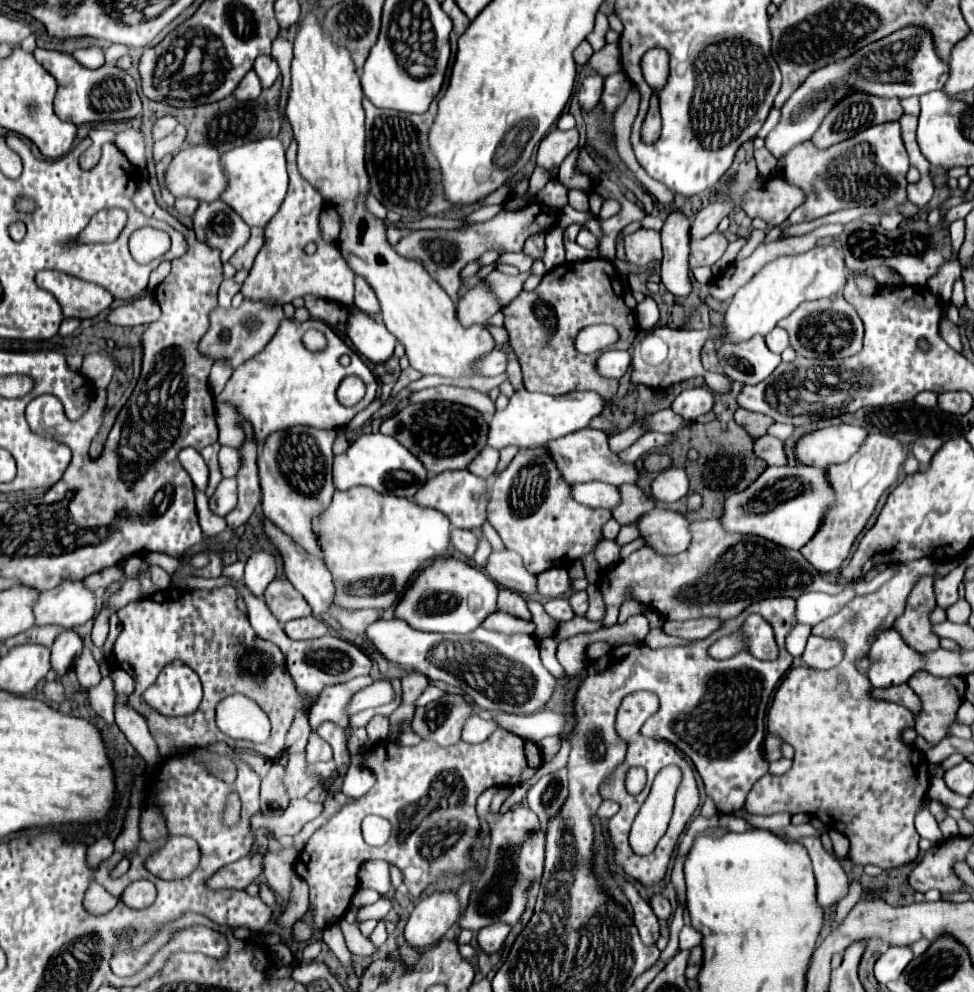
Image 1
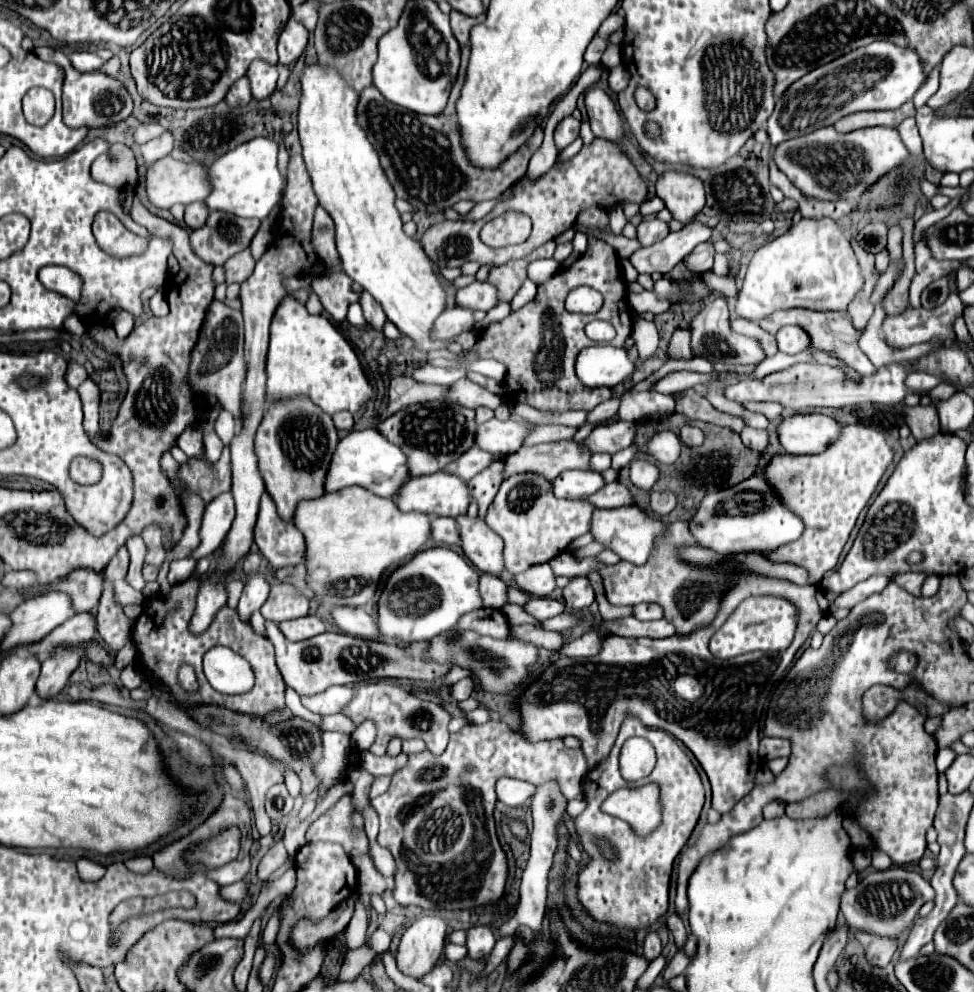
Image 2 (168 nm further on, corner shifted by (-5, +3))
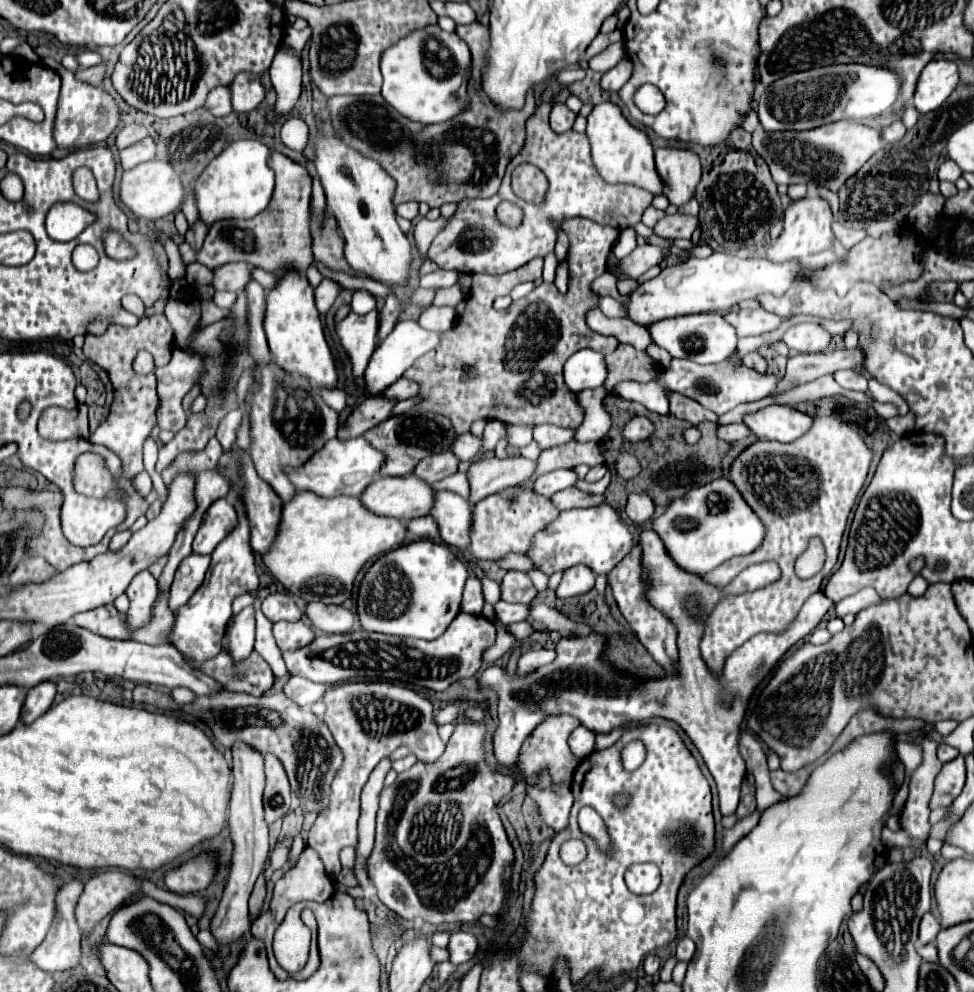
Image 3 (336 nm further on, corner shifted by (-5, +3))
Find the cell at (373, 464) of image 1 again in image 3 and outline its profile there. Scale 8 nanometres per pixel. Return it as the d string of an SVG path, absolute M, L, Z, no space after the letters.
M363 436L351 440L333 438L331 442L325 444L323 450L319 450L319 454L315 454L315 458L311 458L311 462L303 466L303 470L295 470L295 474L291 474L291 482L295 482L299 490L309 490L323 498L339 496L339 494L359 498L365 492L365 488L375 478L379 478L379 470L383 468L385 460L387 456L375 446L371 446Z

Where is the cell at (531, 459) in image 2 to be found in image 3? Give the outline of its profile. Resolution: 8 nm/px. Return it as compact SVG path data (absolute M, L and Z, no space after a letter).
M493 458L475 462L469 468L469 484L471 484L471 504L501 492L509 486L517 486L527 482L535 474L537 462L527 458Z

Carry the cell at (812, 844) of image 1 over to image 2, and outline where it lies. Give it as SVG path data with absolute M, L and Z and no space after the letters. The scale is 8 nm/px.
M891 866L887 870L875 870L863 876L861 886L847 890L841 898L841 912L851 930L867 930L869 934L879 934L881 938L895 938L901 942L907 936L907 930L913 926L913 920L919 914L919 908L933 900L935 892L931 890L929 880L919 872L905 870L901 866Z

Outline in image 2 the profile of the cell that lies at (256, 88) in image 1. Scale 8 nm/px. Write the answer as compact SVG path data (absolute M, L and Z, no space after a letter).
M247 78L237 80L237 82L229 88L229 92L227 92L227 96L225 96L227 106L245 106L249 100L251 100L251 90L249 90Z

